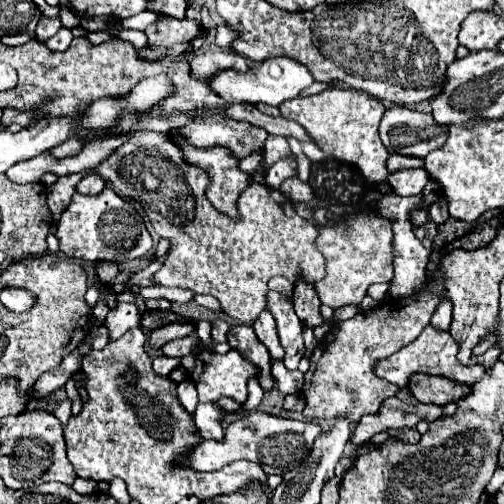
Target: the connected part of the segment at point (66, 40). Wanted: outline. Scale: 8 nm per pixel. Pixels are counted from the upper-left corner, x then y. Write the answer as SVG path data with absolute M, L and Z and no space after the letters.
M62 28L62 30L58 30L56 36L52 36L52 38L46 42L46 46L48 46L50 50L54 50L54 52L64 52L64 50L70 46L72 38L74 38L72 32L66 30L66 28Z

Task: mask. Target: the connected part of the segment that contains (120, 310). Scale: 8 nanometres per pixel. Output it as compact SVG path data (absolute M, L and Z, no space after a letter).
M122 302L116 310L110 310L104 320L104 324L110 330L110 338L118 340L126 330L130 330L132 326L138 326L140 316L142 316L142 312L138 310L138 306L128 304L128 302Z

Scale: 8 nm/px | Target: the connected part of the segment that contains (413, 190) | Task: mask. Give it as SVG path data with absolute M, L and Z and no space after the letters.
M424 168L416 170L398 170L390 174L390 186L398 196L416 196L424 190L428 174Z

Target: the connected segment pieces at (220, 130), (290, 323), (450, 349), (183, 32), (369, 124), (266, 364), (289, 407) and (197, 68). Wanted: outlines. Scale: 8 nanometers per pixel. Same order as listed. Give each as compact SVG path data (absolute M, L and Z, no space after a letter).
M210 116L208 120L194 120L184 128L172 130L172 136L174 138L186 136L190 144L200 148L226 146L230 148L230 152L234 152L234 156L244 158L252 154L256 148L264 146L268 132L248 122L228 120L224 116Z
M269 291L266 309L273 315L278 328L280 344L284 348L284 366L288 370L296 370L300 358L304 356L304 340L302 340L302 322L296 316L292 302L278 294Z
M428 324L420 336L410 342L408 346L400 348L398 352L394 352L392 356L384 358L378 362L376 366L376 376L388 380L388 382L394 382L396 386L400 388L406 388L408 382L410 382L410 376L412 374L418 374L418 372L424 372L424 374L436 374L436 376L448 376L450 380L460 380L462 384L476 384L480 380L480 376L484 376L486 368L482 364L474 364L474 366L464 366L460 364L460 360L456 358L460 346L458 342L450 336L450 332L446 330L438 330L434 328L432 324Z
M164 18L146 28L146 36L150 40L150 48L140 50L140 56L152 60L152 56L164 56L164 52L172 52L172 56L186 56L188 40L192 40L200 32L200 24L184 18Z
M340 86L328 88L316 96L294 98L280 104L280 114L286 120L298 122L322 152L332 154L338 160L356 164L370 184L384 182L388 176L386 160L390 154L378 136L378 124L382 120L384 110L384 104L374 96Z
M232 326L228 332L228 344L232 348L238 348L238 352L242 356L246 356L248 360L252 360L252 364L256 364L260 368L258 374L258 382L262 386L264 392L270 392L274 388L274 380L270 372L270 354L268 349L254 334L252 326Z
M300 392L286 396L282 408L284 408L286 412L302 412L302 410L304 410L304 396L300 396Z
M228 50L209 51L190 60L190 76L202 82L207 82L210 76L214 76L216 68L236 68L240 72L246 72L248 64L244 56L236 56Z

